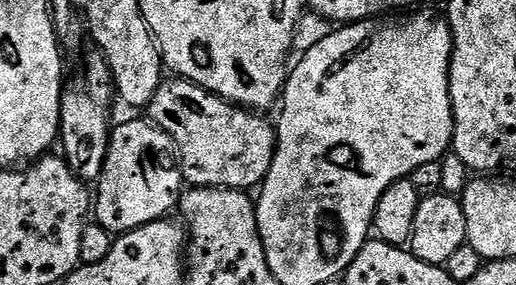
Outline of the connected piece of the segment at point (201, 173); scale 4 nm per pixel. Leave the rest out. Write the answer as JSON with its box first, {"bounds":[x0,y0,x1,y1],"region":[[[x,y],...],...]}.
{"bounds":[146,78,276,190],"region":[[[172,78],[161,83],[146,109],[147,119],[170,134],[179,152],[178,163],[184,179],[193,188],[239,188],[252,190],[264,183],[276,153],[276,129],[273,121],[263,120],[263,115],[241,108],[208,92],[202,86],[183,78]]]}

